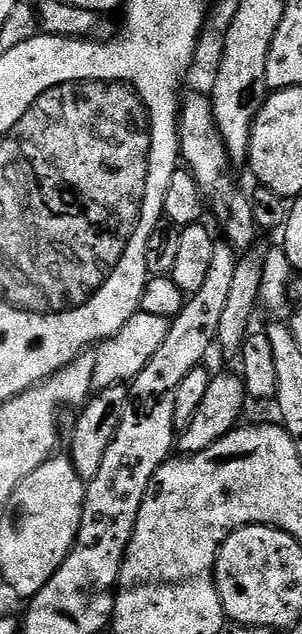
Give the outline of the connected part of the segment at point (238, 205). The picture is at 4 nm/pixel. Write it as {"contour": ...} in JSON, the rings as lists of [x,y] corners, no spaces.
{"contour":[[[187,93],[180,102],[180,113],[178,115],[178,145],[180,147],[180,158],[185,169],[190,171],[196,180],[203,199],[214,209],[216,217],[222,221],[225,241],[234,247],[235,251],[245,252],[255,245],[256,227],[252,216],[252,204],[247,191],[242,191],[234,183],[234,178],[229,174],[232,163],[224,140],[218,131],[218,125],[214,119],[214,108],[209,97],[203,94]]]}

